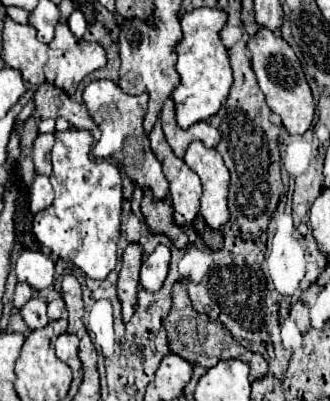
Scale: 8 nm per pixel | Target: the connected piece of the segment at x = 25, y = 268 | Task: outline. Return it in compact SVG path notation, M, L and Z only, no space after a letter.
M25 249L17 259L19 281L29 283L33 289L45 289L53 285L55 263L49 259L47 251Z

